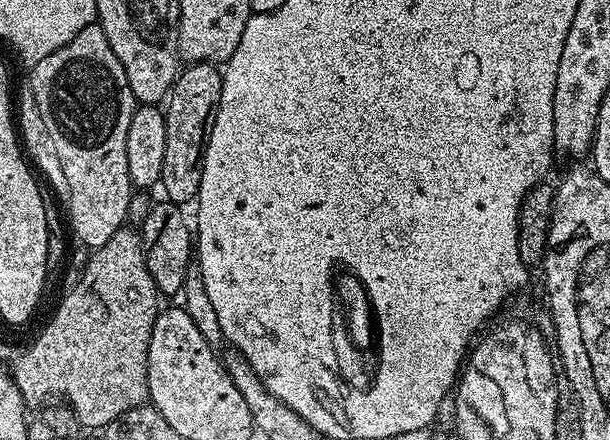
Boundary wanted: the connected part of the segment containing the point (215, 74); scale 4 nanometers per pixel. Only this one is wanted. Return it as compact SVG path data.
M209 62L187 65L174 79L174 88L164 106L168 137L164 144L164 168L160 186L166 189L165 197L175 204L193 203L197 199L202 157L206 154L206 142L210 139L212 124L220 108L221 91L222 70Z

